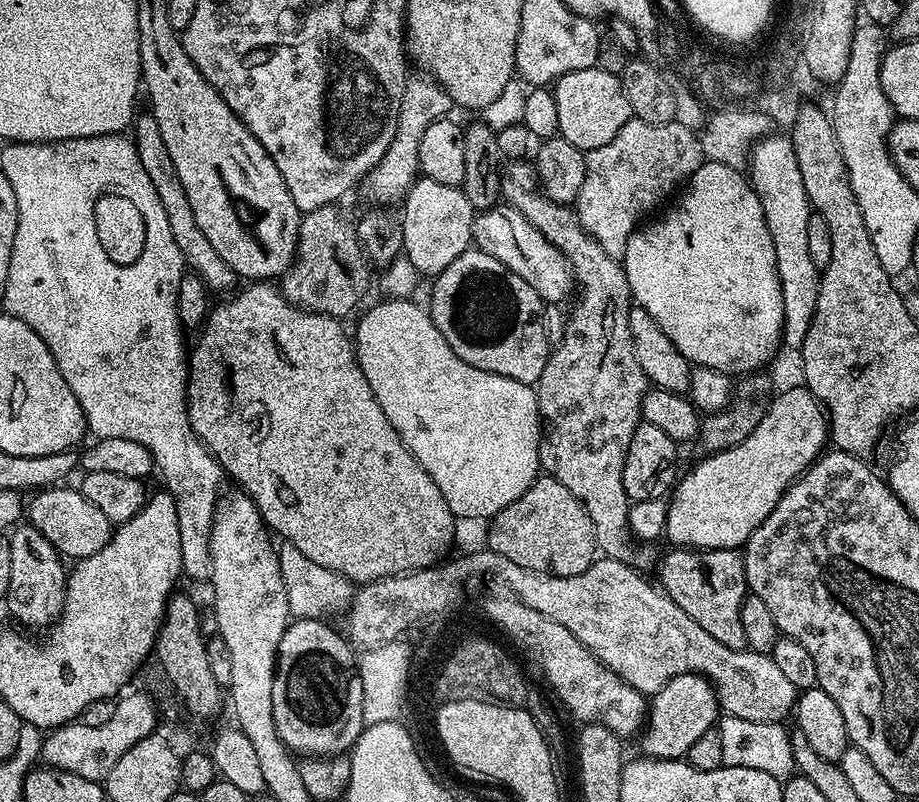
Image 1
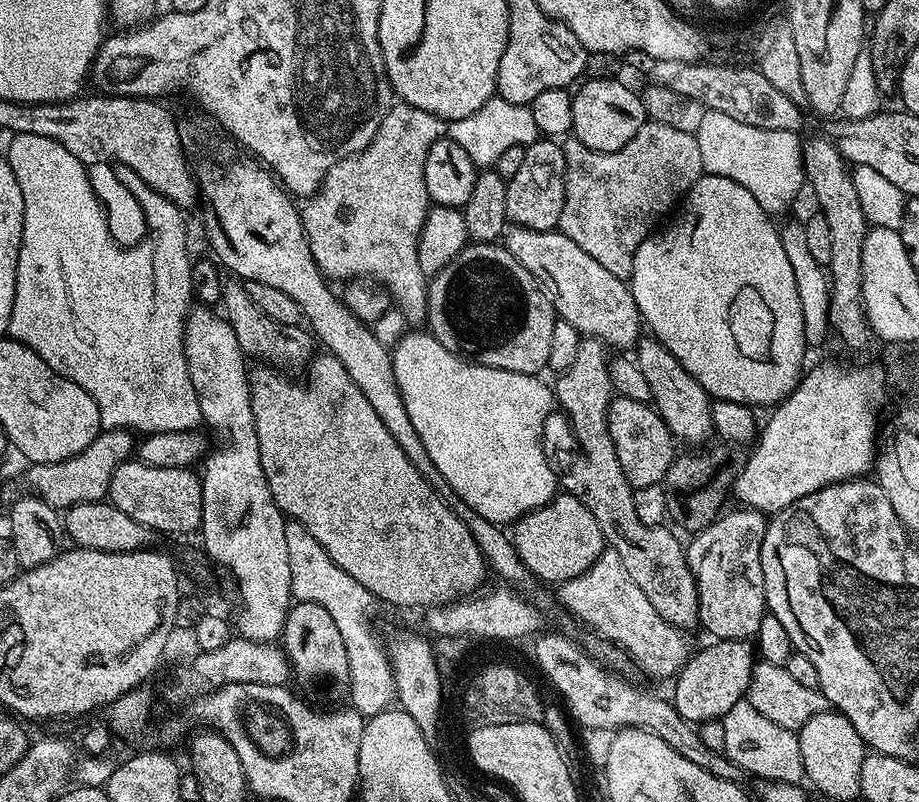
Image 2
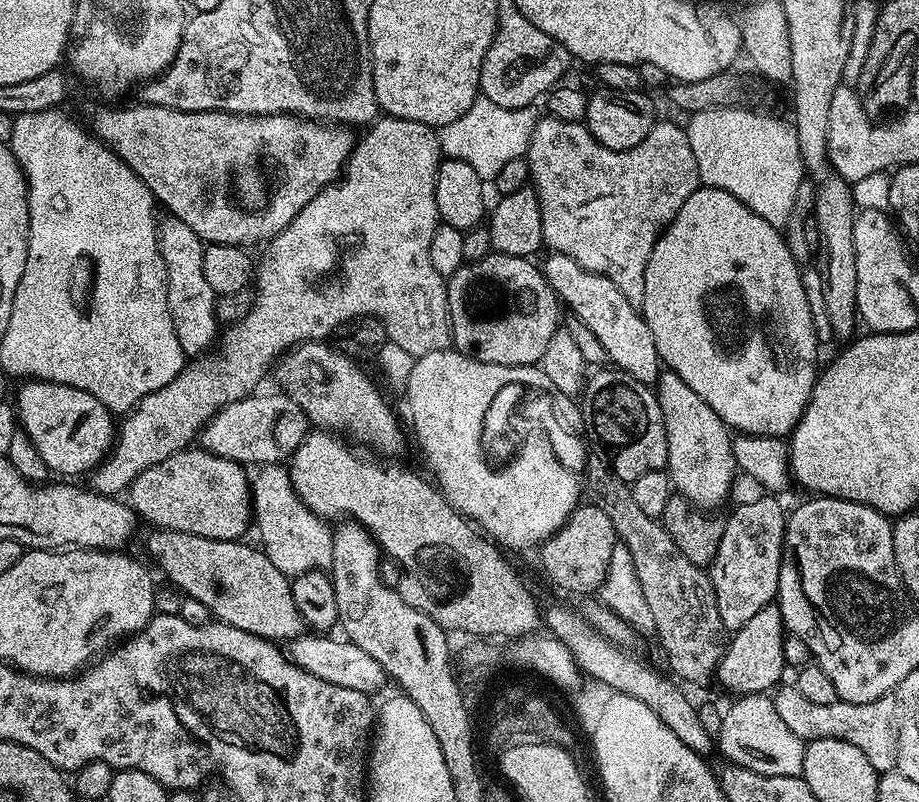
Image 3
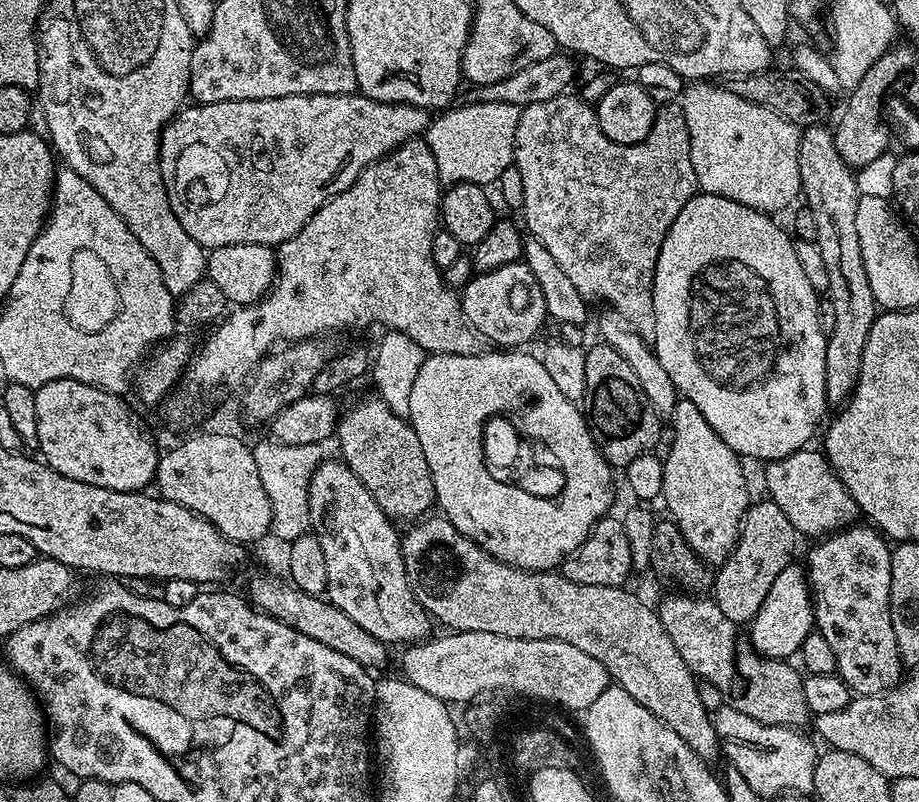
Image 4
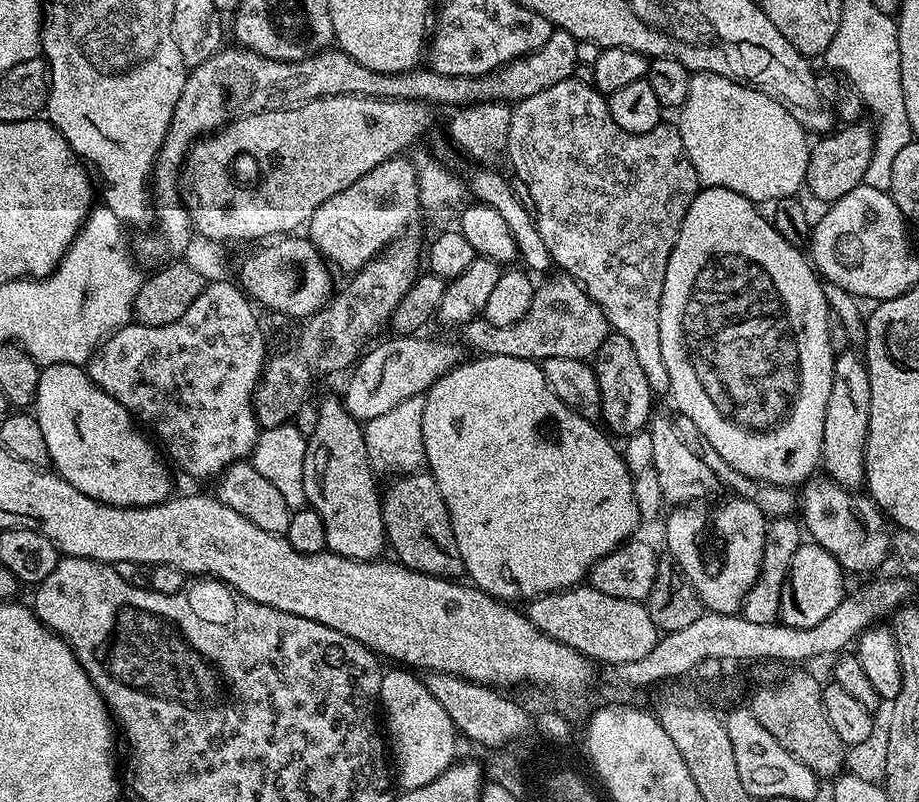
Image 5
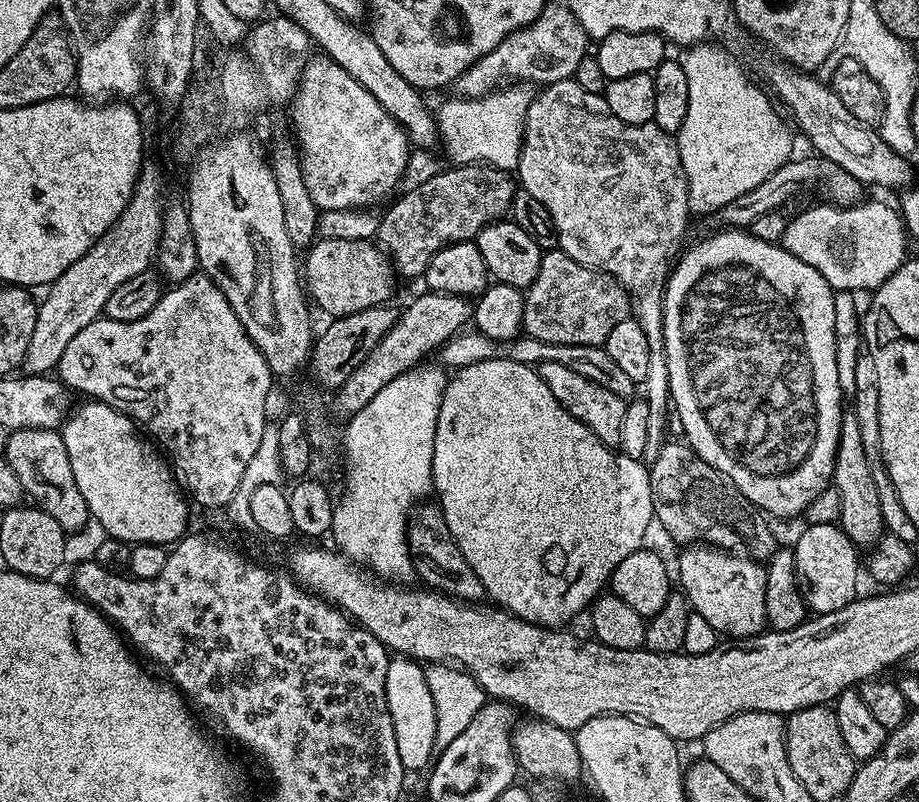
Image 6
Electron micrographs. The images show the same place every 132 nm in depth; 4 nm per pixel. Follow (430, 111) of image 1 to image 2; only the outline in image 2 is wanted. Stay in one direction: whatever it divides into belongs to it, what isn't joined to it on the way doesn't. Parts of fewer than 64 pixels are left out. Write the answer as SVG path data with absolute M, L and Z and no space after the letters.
M403 102L393 103L386 118L382 118L382 126L378 126L378 134L374 134L370 146L330 166L315 196L302 208L310 254L314 254L314 262L325 277L332 282L365 277L384 285L395 307L400 307L405 318L413 320L416 326L423 325L428 318L430 280L418 262L418 242L430 207L426 194L426 154L434 142L445 139L445 136L446 121L442 118Z

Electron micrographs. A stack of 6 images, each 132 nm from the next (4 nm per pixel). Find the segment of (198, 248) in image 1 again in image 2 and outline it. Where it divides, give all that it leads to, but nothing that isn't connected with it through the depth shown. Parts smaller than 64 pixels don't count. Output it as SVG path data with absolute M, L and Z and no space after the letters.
M225 283L222 312L227 319L228 325L234 330L245 357L257 356L260 362L267 362L280 370L300 367L300 369L303 369L313 359L312 344L314 345L314 337L311 331L300 324L286 326L274 322L274 318L266 318L266 314L262 314L262 310L258 310L254 298L250 298L248 289L243 283Z

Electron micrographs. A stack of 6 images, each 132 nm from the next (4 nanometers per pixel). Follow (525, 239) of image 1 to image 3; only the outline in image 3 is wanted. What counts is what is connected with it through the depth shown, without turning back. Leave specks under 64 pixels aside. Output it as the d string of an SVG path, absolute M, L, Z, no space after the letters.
M549 251L547 255L542 263L542 271L556 299L571 315L585 323L597 336L598 342L602 342L602 346L606 346L609 361L615 367L638 382L655 385L660 378L662 361L658 346L654 346L654 334L650 334L650 326L644 320L641 309L630 303L626 294L622 294L622 290L618 290L610 278L578 266L574 258L566 258L566 254L561 252Z

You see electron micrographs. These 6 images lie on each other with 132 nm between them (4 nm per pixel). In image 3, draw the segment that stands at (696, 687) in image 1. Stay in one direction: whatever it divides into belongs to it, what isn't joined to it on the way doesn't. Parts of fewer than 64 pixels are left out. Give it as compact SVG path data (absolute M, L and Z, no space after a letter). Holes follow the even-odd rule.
M779 603L767 604L746 626L735 629L736 636L727 641L724 657L720 660L714 673L720 684L740 696L749 696L755 692L767 693L781 683L780 675L784 672L784 636L786 627L780 613ZM780 680L780 681L779 681ZM769 688L769 689L768 689Z

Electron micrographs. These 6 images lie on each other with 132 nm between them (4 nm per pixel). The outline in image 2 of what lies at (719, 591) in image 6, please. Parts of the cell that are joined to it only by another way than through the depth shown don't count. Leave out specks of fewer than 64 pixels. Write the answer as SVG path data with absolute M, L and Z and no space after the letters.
M655 338L641 339L634 349L634 359L652 391L651 403L672 431L673 437L680 439L681 436L688 446L703 445L709 439L707 436L711 437L714 432L712 400L706 389L698 386L695 378L682 366L682 362L678 362L678 358L674 358L674 354L670 354L670 350L666 350L666 346L662 346L662 342Z

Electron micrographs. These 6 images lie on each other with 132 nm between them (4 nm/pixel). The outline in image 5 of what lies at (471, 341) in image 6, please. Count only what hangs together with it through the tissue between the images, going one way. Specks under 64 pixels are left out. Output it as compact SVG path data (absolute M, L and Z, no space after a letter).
M420 334L393 335L392 340L382 341L377 348L369 347L361 355L347 377L348 385L342 391L344 408L355 420L373 420L378 418L378 414L387 414L412 396L424 396L430 385L461 363L459 343L447 344L444 340L423 340L422 337Z

